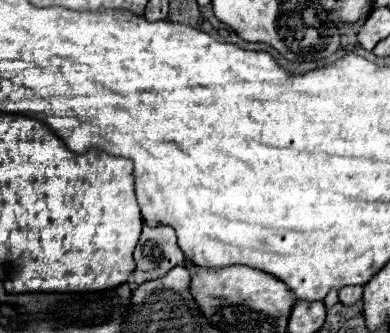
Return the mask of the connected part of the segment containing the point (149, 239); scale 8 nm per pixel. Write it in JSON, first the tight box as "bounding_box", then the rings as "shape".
{"bounding_box":[128,222,184,288],"shape":[[[144,222],[142,236],[134,250],[134,262],[136,262],[136,270],[130,274],[130,280],[128,280],[132,288],[136,288],[142,282],[156,280],[176,264],[182,264],[184,254],[176,244],[174,228],[164,224],[150,226],[148,222]]]}

